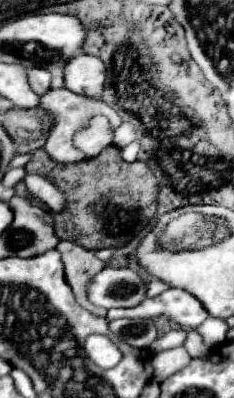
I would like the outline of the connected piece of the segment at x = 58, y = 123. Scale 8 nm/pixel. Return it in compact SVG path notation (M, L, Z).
M61 87L61 89L49 89L47 93L41 95L41 101L39 101L39 107L43 111L47 111L49 115L53 115L53 125L49 129L49 135L47 135L47 141L45 141L45 151L47 155L57 161L57 163L79 163L85 159L85 153L81 153L79 149L73 147L73 133L83 127L91 117L95 115L105 115L109 119L111 127L116 130L121 125L121 117L117 115L117 111L113 107L109 107L107 103L103 103L101 99L91 99L91 97L83 97L83 95L77 95L77 93L71 93L69 89Z

